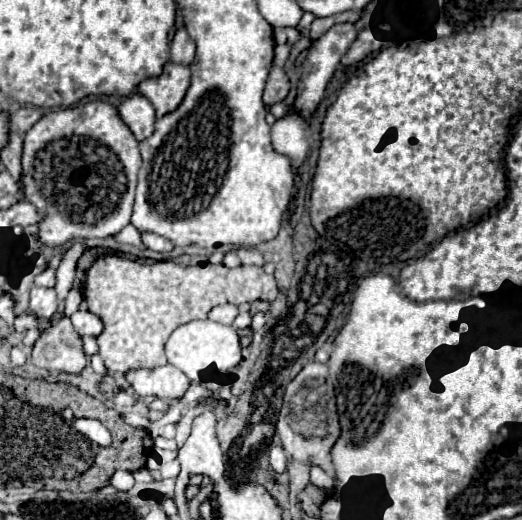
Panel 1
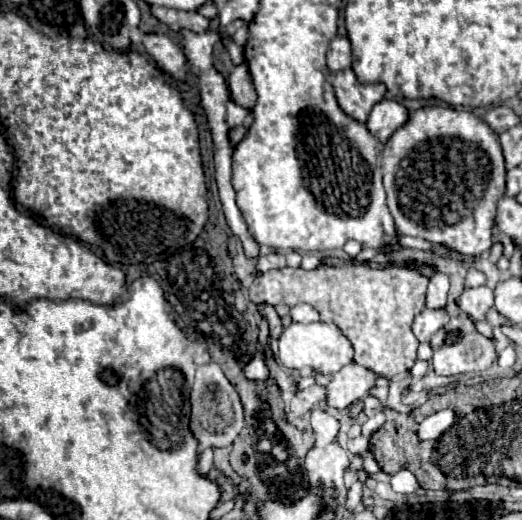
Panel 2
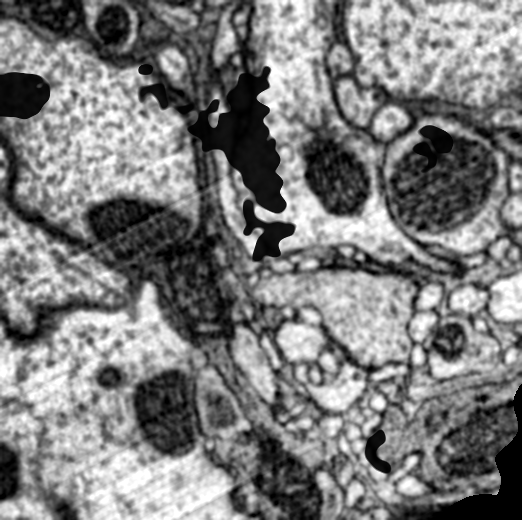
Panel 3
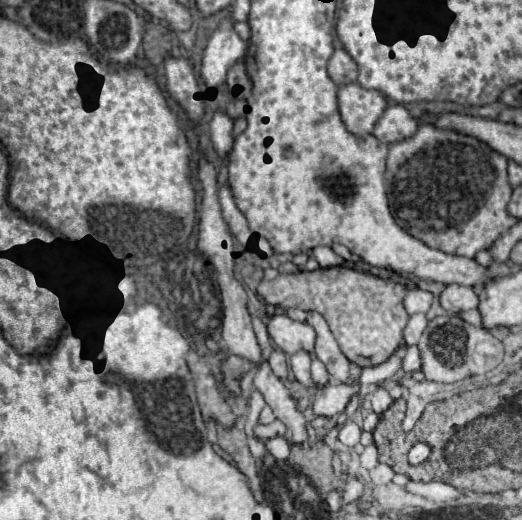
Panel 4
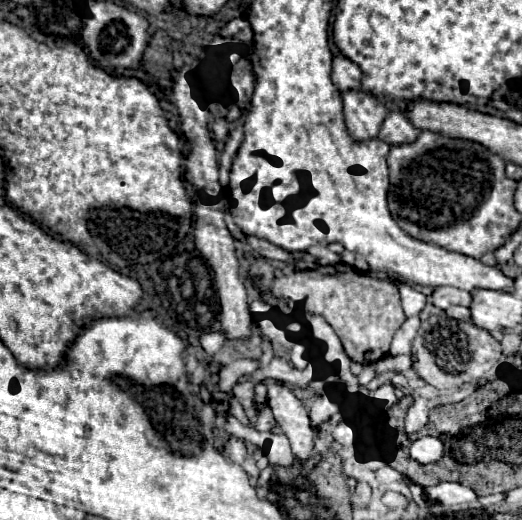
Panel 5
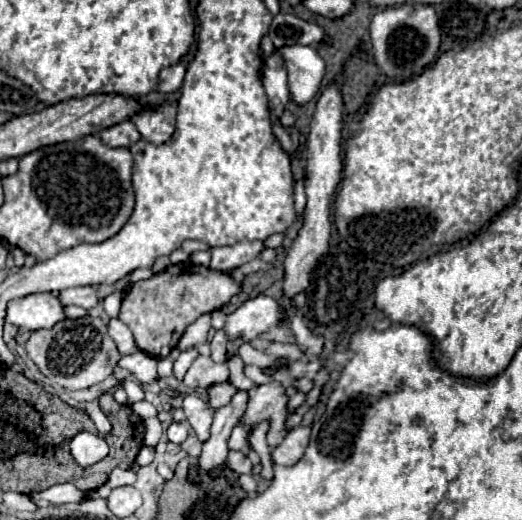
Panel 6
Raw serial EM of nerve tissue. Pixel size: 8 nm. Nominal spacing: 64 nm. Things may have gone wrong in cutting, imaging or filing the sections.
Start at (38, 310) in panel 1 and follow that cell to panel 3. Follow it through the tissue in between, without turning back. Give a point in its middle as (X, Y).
(466, 300)

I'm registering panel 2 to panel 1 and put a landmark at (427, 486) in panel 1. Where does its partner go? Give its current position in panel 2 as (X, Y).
(94, 486)

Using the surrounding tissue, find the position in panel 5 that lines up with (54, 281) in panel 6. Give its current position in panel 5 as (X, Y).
(467, 281)

